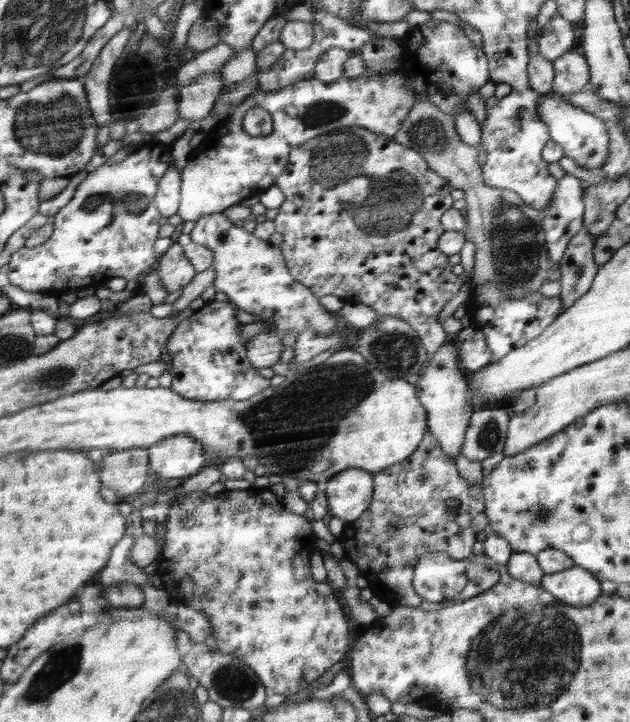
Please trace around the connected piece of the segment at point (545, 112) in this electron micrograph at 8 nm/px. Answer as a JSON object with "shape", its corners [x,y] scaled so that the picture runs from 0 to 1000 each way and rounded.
{"shape":[[[879,130],[873,134],[863,134],[856,147],[857,166],[870,172],[870,183],[875,193],[884,197],[895,206],[895,216],[902,216],[933,235],[956,238],[959,226],[965,222],[965,198],[970,197],[970,188],[965,184],[963,169],[940,159],[930,151],[905,143],[898,134],[889,130]]]}

